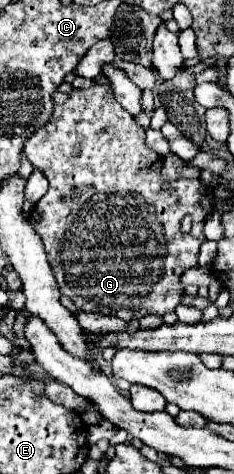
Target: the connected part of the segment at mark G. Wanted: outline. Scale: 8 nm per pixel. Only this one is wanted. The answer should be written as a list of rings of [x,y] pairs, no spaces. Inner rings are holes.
[[[96,83],[88,89],[72,89],[70,93],[56,91],[52,93],[52,103],[54,111],[50,121],[24,143],[24,153],[34,169],[42,171],[50,181],[50,189],[34,205],[30,221],[44,241],[60,291],[70,297],[80,311],[112,315],[126,321],[142,319],[144,315],[162,317],[164,313],[172,313],[184,293],[180,285],[182,273],[198,267],[198,251],[206,241],[204,221],[214,209],[212,185],[204,183],[202,191],[200,179],[182,179],[170,181],[170,189],[164,191],[164,177],[160,173],[162,157],[146,145],[146,133],[134,117],[124,109],[116,109],[118,103],[110,87]],[[186,215],[192,219],[188,235],[180,229]]]

